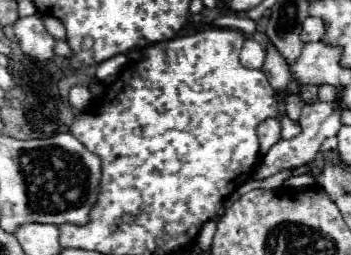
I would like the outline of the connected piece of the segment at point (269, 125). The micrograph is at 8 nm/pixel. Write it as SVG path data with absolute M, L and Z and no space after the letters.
M267 118L265 122L259 124L257 128L257 136L259 136L259 142L261 142L261 156L267 154L267 150L281 140L281 124L277 118Z

